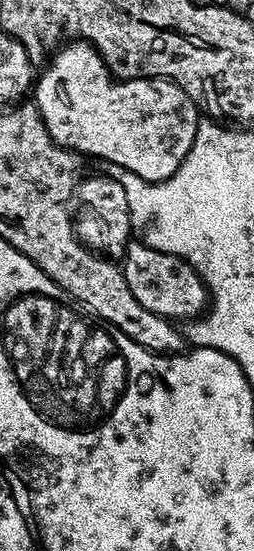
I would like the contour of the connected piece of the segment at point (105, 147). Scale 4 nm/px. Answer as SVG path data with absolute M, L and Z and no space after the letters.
M85 39L67 41L54 53L44 72L35 79L32 90L35 106L53 142L85 157L106 160L117 169L130 171L149 182L162 182L171 178L191 151L196 138L202 121L202 116L198 114L199 103L178 84L166 78L116 79L106 59Z

